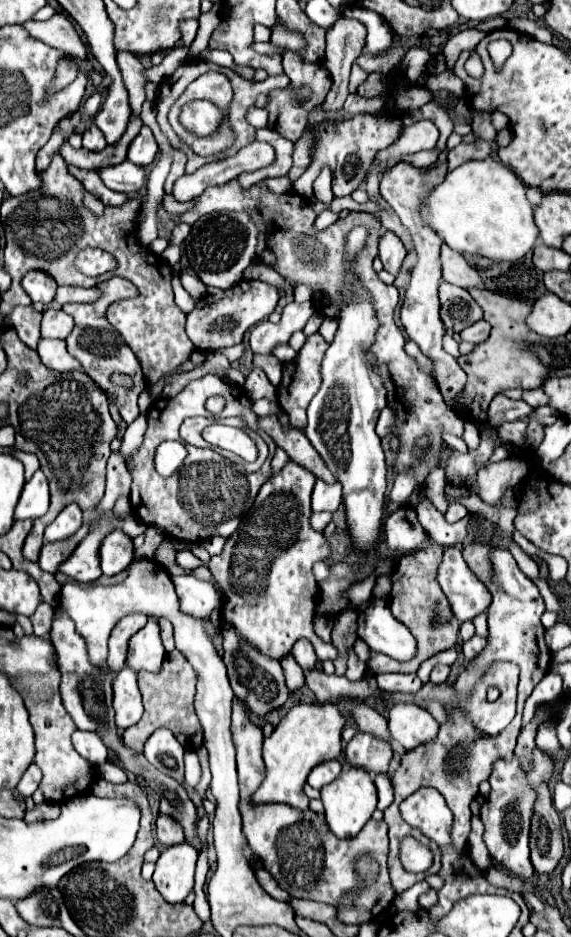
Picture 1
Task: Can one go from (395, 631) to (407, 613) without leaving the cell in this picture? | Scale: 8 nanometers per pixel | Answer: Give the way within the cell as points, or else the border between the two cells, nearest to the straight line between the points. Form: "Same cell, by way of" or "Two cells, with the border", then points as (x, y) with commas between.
Two cells, with the border (371, 651), (385, 654), (401, 663), (411, 661), (417, 654), (415, 636), (407, 626), (404, 626), (402, 622), (394, 618), (387, 599)

